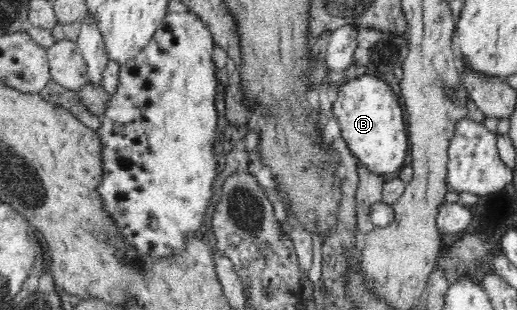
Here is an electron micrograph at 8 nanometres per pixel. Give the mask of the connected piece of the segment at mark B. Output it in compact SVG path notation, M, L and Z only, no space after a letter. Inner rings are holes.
M364 74L343 83L332 109L340 124L344 141L371 172L385 175L401 170L410 148L403 108L385 81L376 74Z

